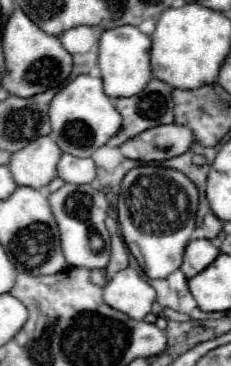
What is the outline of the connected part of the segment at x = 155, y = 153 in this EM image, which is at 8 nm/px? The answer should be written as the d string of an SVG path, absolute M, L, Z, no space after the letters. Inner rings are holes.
M161 124L141 132L121 146L125 158L141 162L161 162L185 154L195 142L193 132L181 124Z

